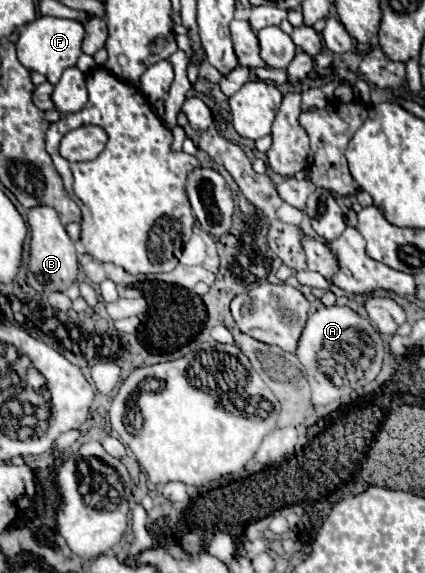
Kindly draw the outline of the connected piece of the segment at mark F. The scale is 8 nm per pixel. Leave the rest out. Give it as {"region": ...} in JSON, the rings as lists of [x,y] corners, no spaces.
{"region":[[[38,16],[30,24],[22,26],[18,32],[18,42],[16,42],[16,52],[18,60],[22,66],[28,70],[40,72],[46,76],[50,84],[56,84],[66,68],[72,68],[82,54],[80,44],[84,38],[84,26],[78,20],[64,20],[64,18],[54,18],[54,16]]]}

